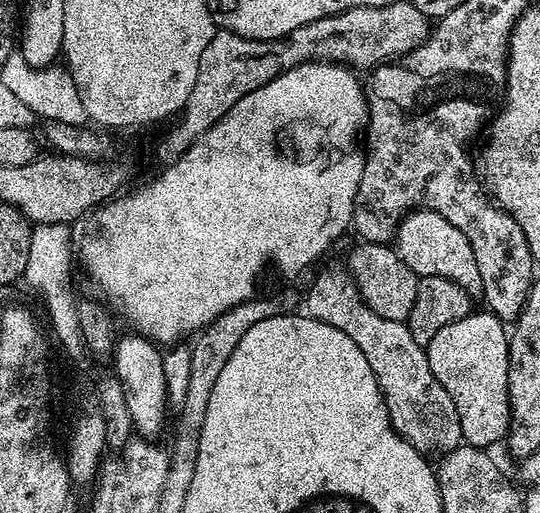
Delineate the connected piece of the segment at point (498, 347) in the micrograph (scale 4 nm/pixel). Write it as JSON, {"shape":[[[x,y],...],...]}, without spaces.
{"shape":[[[472,311],[467,316],[441,327],[437,335],[425,348],[429,359],[429,371],[437,375],[437,383],[449,391],[449,399],[453,399],[453,407],[457,407],[457,415],[461,419],[463,440],[468,445],[476,445],[478,449],[487,449],[504,440],[511,422],[511,404],[509,403],[509,333],[504,322],[490,311]]]}

